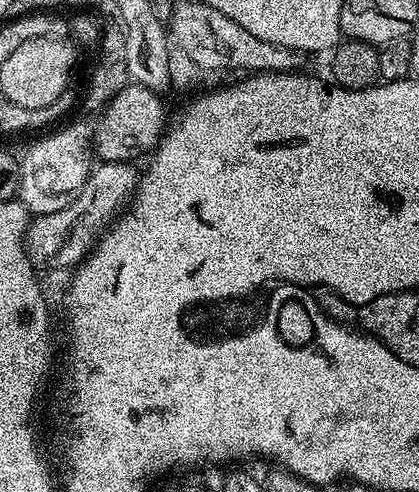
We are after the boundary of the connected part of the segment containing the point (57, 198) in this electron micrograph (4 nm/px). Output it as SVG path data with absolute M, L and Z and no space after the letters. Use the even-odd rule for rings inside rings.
M72 124L61 132L52 132L36 140L20 160L20 190L18 199L27 206L33 217L54 214L78 198L82 186L94 167L94 144L90 139L90 128L84 124Z

